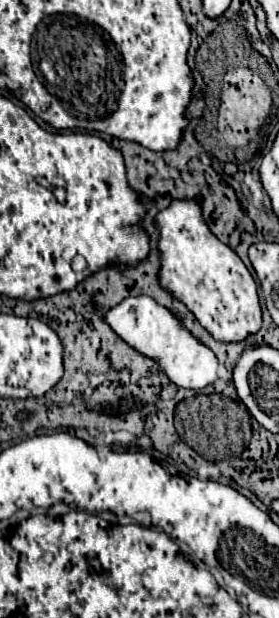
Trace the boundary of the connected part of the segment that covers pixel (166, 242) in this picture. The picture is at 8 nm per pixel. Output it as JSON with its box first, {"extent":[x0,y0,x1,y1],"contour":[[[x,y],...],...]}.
{"extent":[156,200,262,342],"contour":[[[173,200],[156,216],[160,226],[160,252],[166,268],[166,290],[194,312],[200,324],[218,342],[242,342],[262,328],[258,286],[244,262],[222,244],[202,220],[193,200]]]}

